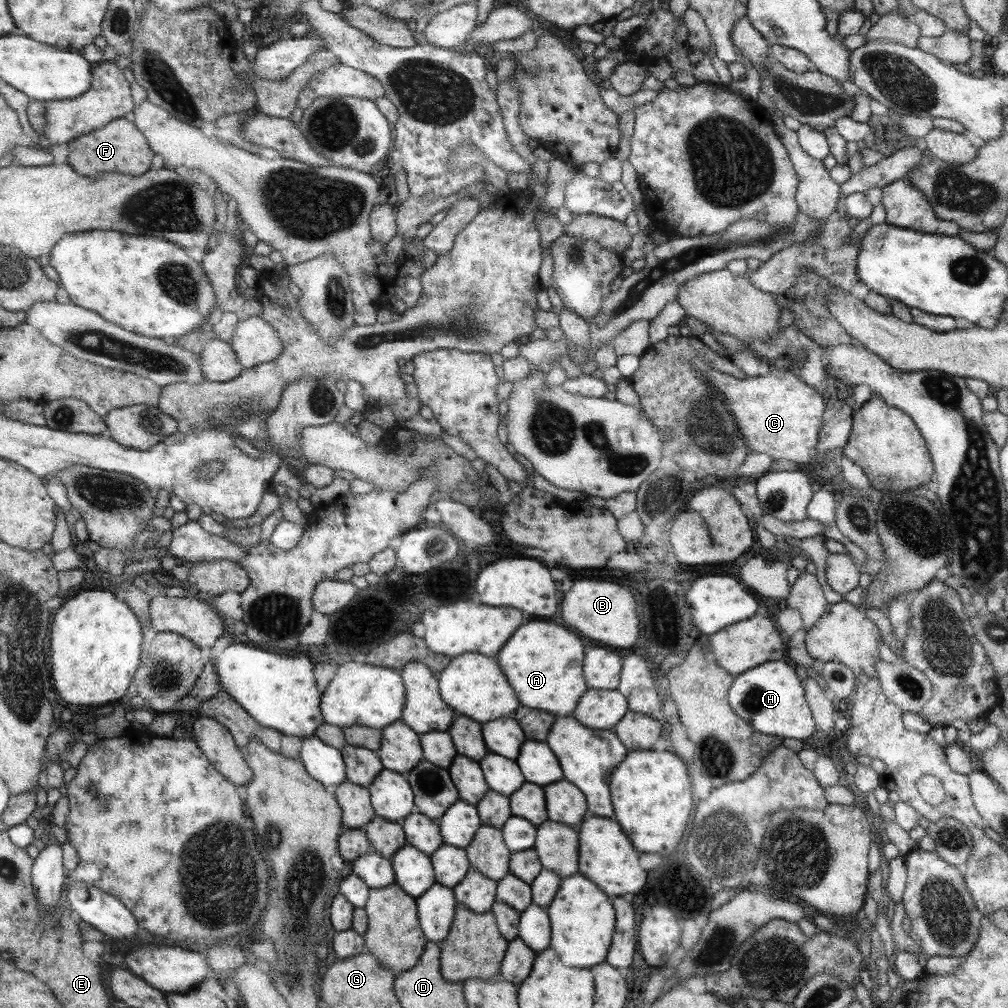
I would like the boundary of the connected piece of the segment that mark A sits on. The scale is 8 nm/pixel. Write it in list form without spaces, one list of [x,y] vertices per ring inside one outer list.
[[[533,620],[519,626],[515,638],[502,647],[503,650],[496,657],[507,683],[515,686],[521,706],[539,708],[559,716],[570,717],[569,714],[574,713],[579,696],[587,690],[581,676],[581,660],[586,654],[583,642],[575,634],[561,626]]]

